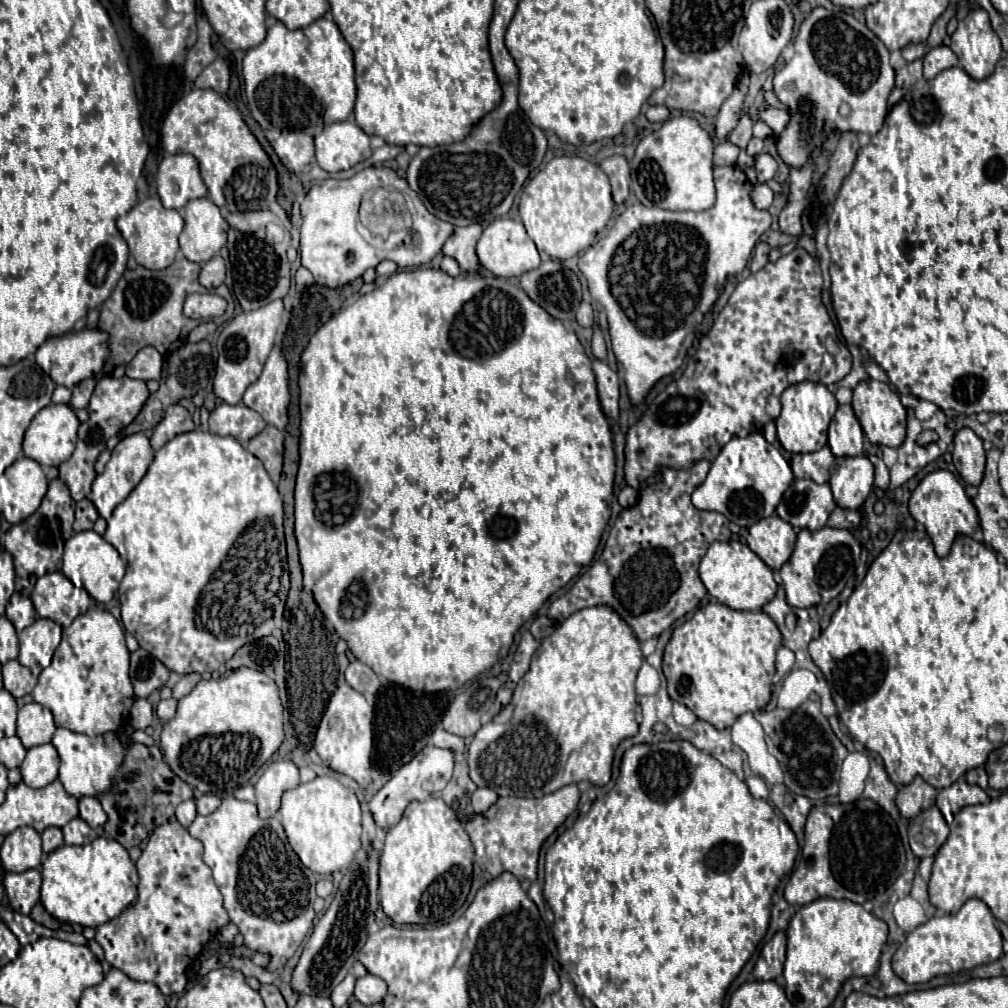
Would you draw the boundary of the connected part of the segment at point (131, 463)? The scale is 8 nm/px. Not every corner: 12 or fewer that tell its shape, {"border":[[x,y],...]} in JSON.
{"border":[[148,437],[114,447],[88,499],[100,517],[132,493],[154,459]]}

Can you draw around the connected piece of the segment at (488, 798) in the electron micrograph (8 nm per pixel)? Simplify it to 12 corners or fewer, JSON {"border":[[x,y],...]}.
{"border":[[488,787],[476,789],[470,803],[476,813],[494,805],[498,795]]}

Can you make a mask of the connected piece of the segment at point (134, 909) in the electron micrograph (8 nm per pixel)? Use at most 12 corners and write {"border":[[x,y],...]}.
{"border":[[178,821],[136,861],[136,905],[96,929],[106,961],[164,995],[228,923]]}

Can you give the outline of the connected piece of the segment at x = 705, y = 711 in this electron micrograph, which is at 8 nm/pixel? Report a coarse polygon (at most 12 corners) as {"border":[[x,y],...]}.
{"border":[[710,601],[672,631],[668,695],[716,729],[770,701],[780,631]]}

